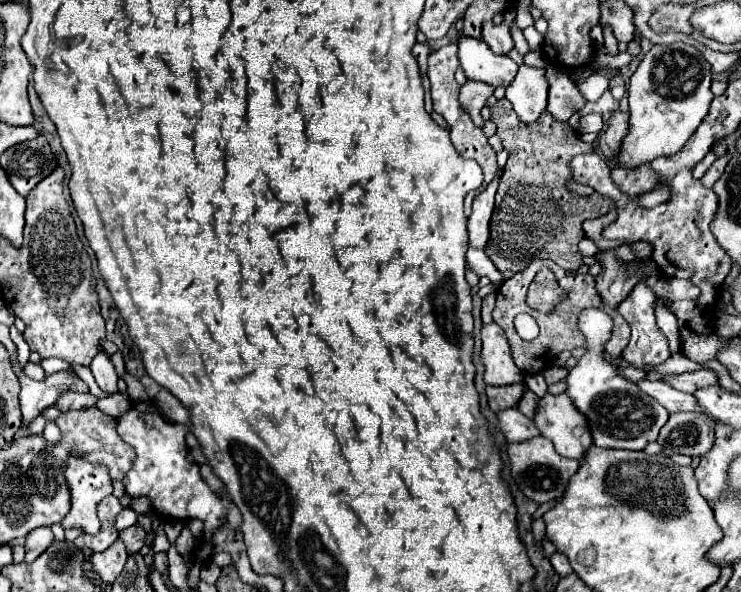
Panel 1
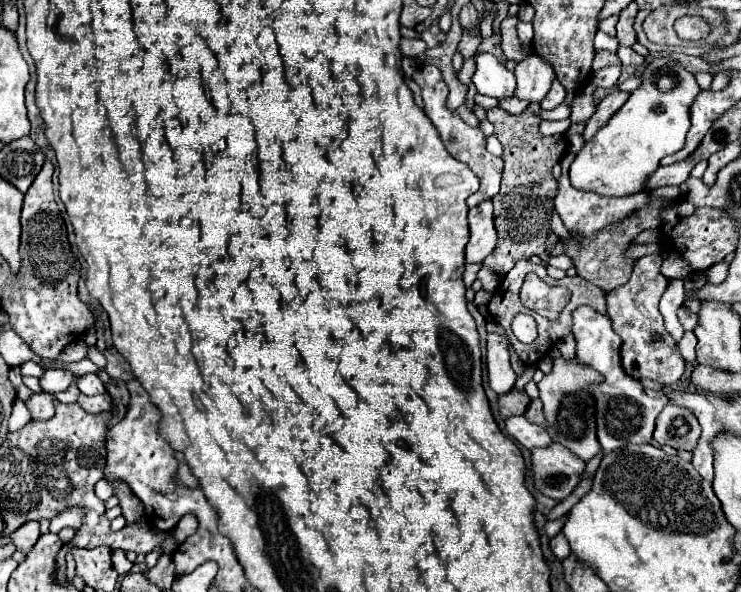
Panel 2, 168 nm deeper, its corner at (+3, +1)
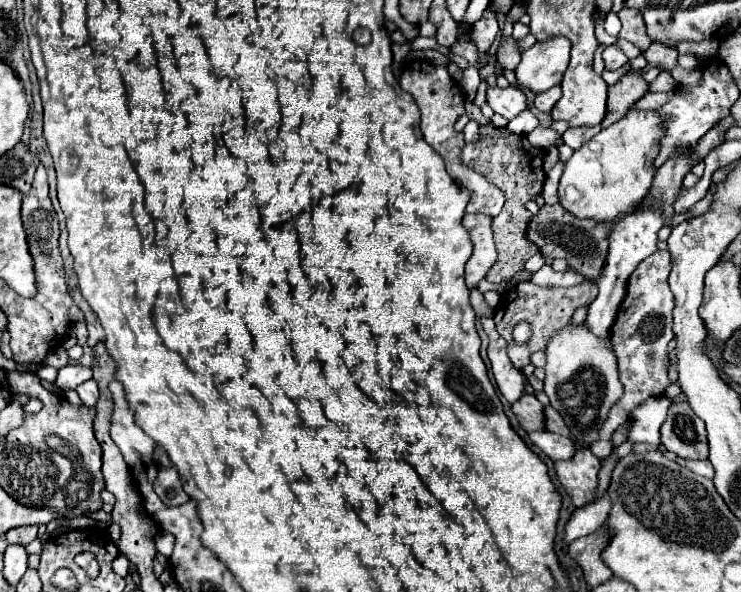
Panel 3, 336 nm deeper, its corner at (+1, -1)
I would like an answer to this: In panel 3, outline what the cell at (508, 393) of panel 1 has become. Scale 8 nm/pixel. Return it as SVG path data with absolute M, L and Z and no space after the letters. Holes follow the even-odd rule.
M522 394L518 402L512 404L512 412L518 418L518 424L526 430L544 430L544 414L542 414L542 404L532 396L532 394Z

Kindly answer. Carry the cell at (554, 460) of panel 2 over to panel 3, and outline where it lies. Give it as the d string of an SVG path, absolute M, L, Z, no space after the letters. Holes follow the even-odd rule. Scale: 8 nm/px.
M578 448L570 460L554 462L558 482L566 494L574 500L574 506L584 506L594 498L600 460L590 452L590 448Z

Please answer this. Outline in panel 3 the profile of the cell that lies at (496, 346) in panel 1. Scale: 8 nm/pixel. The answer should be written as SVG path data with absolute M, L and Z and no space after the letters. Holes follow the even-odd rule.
M484 316L480 322L484 326L484 332L490 338L488 358L492 362L492 374L494 374L496 386L508 402L516 402L524 392L524 374L512 366L506 354L506 340L496 332L494 320Z

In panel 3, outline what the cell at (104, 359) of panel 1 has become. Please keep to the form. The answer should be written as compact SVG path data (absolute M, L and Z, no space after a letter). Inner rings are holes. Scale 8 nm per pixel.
M94 380L82 382L82 384L76 388L76 392L78 392L78 396L82 398L82 402L84 402L86 406L96 406L98 396L100 396L100 390L98 390L98 384L96 384Z

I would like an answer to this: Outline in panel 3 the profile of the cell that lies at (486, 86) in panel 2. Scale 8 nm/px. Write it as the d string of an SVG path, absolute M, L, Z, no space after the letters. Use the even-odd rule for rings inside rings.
M494 84L488 88L488 106L506 120L512 120L522 110L526 110L526 96L518 86L508 86L504 90Z

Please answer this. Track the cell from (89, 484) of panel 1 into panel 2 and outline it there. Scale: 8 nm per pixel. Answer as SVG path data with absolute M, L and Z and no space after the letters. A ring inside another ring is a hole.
M70 508L70 510L66 510L66 512L60 512L58 516L54 516L52 520L50 520L50 532L54 532L54 534L58 534L62 528L66 528L66 526L70 526L70 528L80 528L80 524L82 524L82 510L78 510L78 508Z

